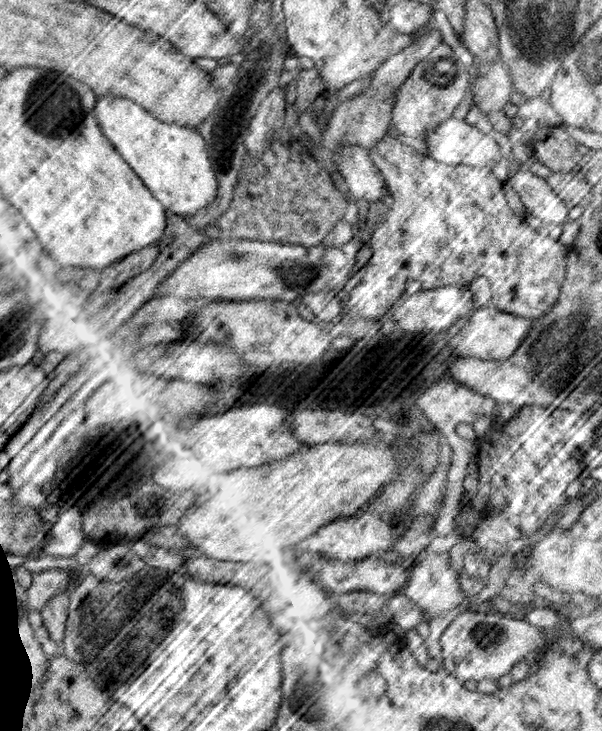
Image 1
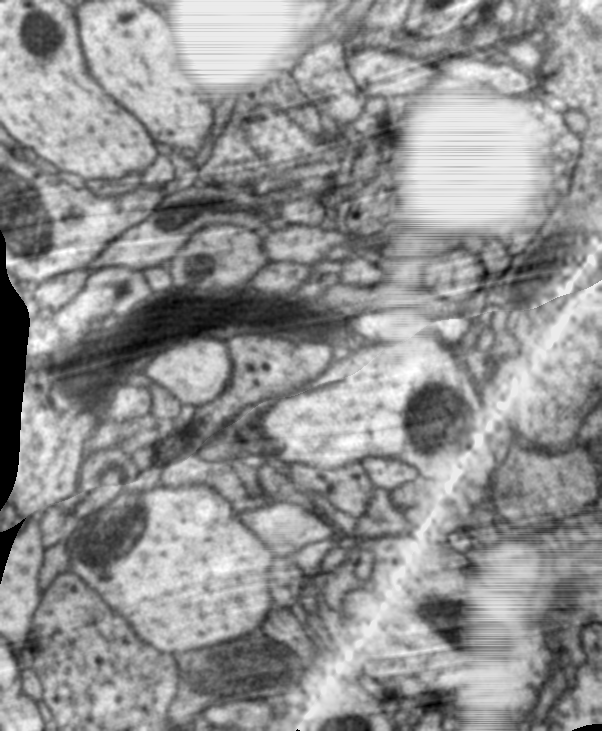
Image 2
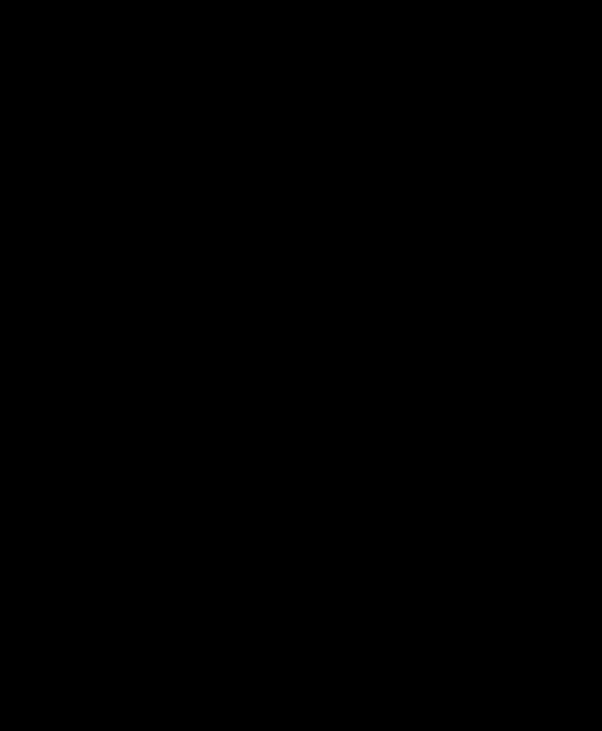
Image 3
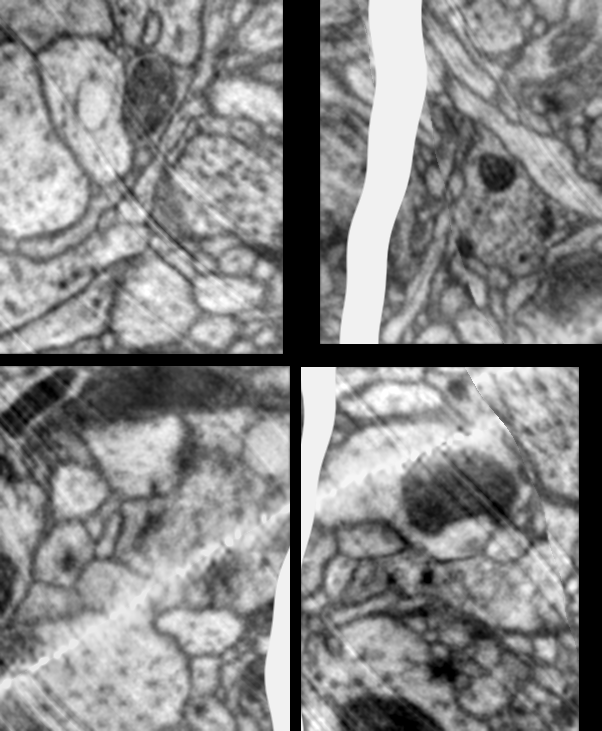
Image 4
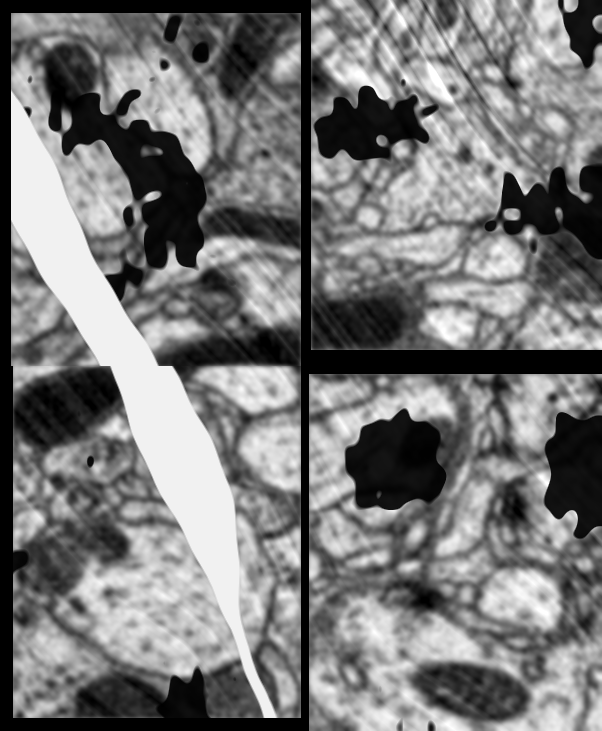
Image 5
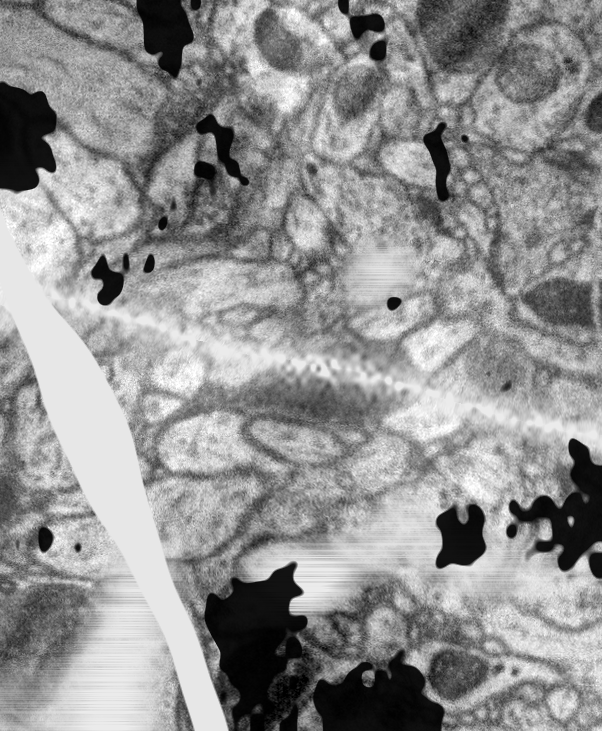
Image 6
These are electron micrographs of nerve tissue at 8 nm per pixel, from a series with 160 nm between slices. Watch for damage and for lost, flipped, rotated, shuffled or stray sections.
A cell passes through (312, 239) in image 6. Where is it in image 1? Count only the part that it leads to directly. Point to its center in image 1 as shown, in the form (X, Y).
(365, 181)

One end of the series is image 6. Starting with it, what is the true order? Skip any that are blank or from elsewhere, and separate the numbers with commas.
6, 1, 5, 2, 4

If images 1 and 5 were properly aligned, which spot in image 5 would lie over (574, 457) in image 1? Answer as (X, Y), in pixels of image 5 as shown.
(589, 385)

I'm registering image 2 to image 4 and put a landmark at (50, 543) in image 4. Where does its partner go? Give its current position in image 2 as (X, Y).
(95, 457)

